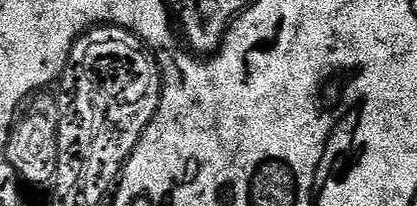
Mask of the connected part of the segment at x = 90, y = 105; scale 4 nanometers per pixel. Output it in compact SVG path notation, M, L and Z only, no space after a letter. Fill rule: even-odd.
M106 25L94 27L75 40L71 51L79 51L79 71L75 71L75 95L67 95L67 103L75 103L75 111L67 111L67 115L75 115L75 123L79 123L79 159L92 155L95 163L103 163L103 159L114 159L118 156L122 163L126 163L148 127L152 113L159 104L162 86L156 87L153 95L148 90L148 93L139 99L138 43L138 39L131 32Z

